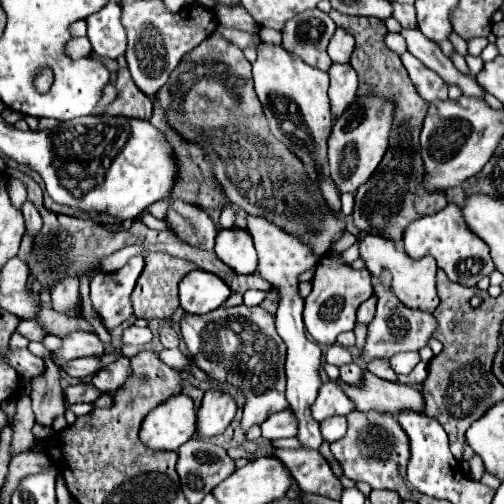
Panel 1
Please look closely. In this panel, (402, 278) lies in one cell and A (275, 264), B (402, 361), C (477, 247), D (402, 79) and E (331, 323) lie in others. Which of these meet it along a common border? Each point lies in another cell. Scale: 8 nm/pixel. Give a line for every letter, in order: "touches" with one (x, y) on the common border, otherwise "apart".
A: apart
B: apart
C: touches (420, 256)
D: touches (386, 238)
E: touches (369, 272)

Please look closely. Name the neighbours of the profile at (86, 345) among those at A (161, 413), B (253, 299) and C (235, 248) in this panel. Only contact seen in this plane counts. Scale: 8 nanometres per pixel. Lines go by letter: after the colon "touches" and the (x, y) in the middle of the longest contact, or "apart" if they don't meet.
A: apart
B: apart
C: apart

